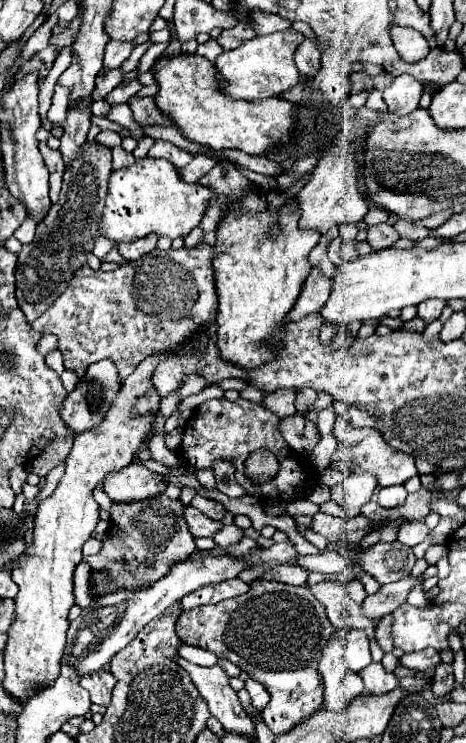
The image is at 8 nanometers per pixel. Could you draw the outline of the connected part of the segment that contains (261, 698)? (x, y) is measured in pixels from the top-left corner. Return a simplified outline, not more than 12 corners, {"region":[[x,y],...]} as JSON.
{"region":[[248,679],[244,687],[254,707],[262,711],[268,701],[266,687],[256,679]]}

